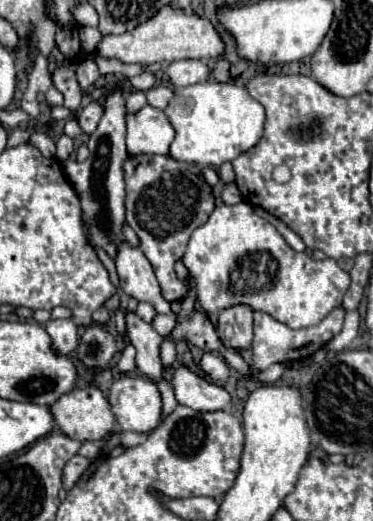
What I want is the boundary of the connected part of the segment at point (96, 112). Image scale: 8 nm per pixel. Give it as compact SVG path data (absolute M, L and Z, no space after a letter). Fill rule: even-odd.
M90 102L86 108L78 112L78 124L84 134L92 134L102 118L102 106L98 102Z

